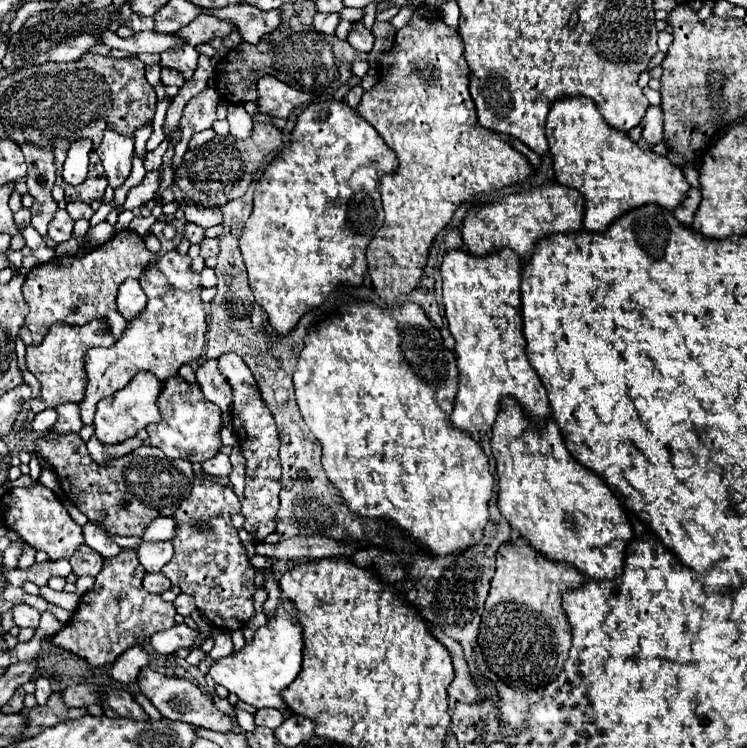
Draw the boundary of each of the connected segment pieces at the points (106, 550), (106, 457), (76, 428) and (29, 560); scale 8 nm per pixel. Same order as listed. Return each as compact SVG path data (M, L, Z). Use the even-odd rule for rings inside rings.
M86 522L84 524L84 538L86 538L86 544L96 550L100 556L104 558L112 558L112 556L118 556L120 548L118 544L114 544L112 536L106 532L106 528L102 528L100 524L94 524L94 522Z
M92 436L86 446L88 446L88 452L90 452L90 456L92 456L94 462L98 462L98 464L108 464L108 462L114 460L114 458L126 456L126 454L134 452L136 448L140 448L140 446L142 446L142 440L140 440L140 438L132 438L132 440L126 440L124 444L106 446L106 444L100 444L100 440L96 440L96 436Z
M62 404L60 408L56 408L58 412L58 420L52 426L54 434L70 434L70 432L80 432L82 424L80 424L80 408L78 404Z
M24 546L24 550L22 550L22 556L20 556L20 562L18 562L18 568L30 568L32 564L34 564L34 558L36 558L36 550L32 548L32 546Z

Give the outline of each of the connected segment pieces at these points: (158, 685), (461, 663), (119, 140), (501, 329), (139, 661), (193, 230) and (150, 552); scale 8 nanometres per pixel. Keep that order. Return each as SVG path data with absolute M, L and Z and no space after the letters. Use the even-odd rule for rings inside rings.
M146 668L140 678L138 678L140 690L146 698L150 698L150 702L160 710L160 714L164 718L170 720L180 720L180 722L188 722L194 724L198 728L208 728L208 730L216 730L216 732L232 732L234 728L234 720L226 714L222 714L216 704L190 680L184 678L168 678L160 672L154 672L152 668Z
M432 626L432 634L436 640L440 640L450 656L452 656L452 662L454 662L454 670L456 670L456 678L452 680L452 684L448 686L448 696L458 700L458 702L464 702L464 704L476 704L476 702L482 702L484 700L484 694L478 690L478 686L474 684L474 678L468 670L468 664L464 660L464 652L462 652L462 646L448 638L438 626Z
M104 132L102 144L96 148L96 154L102 160L108 184L116 190L124 184L132 170L132 154L134 154L134 138L120 136L118 132Z
M502 248L488 256L474 256L466 250L448 250L440 264L442 304L448 330L454 336L454 354L458 360L458 394L454 400L452 422L470 434L482 428L490 430L498 416L502 396L516 398L524 412L544 424L550 416L546 388L526 356L526 340L522 334L520 304L520 272L522 258Z
M134 646L122 656L118 656L118 660L110 666L110 676L120 684L132 684L136 682L140 670L148 664L150 664L150 654L142 646Z
M186 224L184 228L184 238L190 244L200 244L200 240L204 240L204 228L198 224Z
M142 542L138 546L138 560L146 572L160 572L164 564L172 560L172 542Z

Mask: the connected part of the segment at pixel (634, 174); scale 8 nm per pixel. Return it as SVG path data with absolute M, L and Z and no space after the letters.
M576 96L556 100L546 118L546 138L554 156L556 180L576 188L586 200L584 228L588 232L606 230L616 216L640 204L656 202L674 210L690 188L682 170L666 156L638 146L626 132L608 126L590 98Z

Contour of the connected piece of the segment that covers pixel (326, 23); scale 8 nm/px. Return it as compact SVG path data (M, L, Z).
M316 14L312 24L314 24L314 28L318 28L318 32L328 36L328 34L334 34L338 22L340 22L338 14Z

